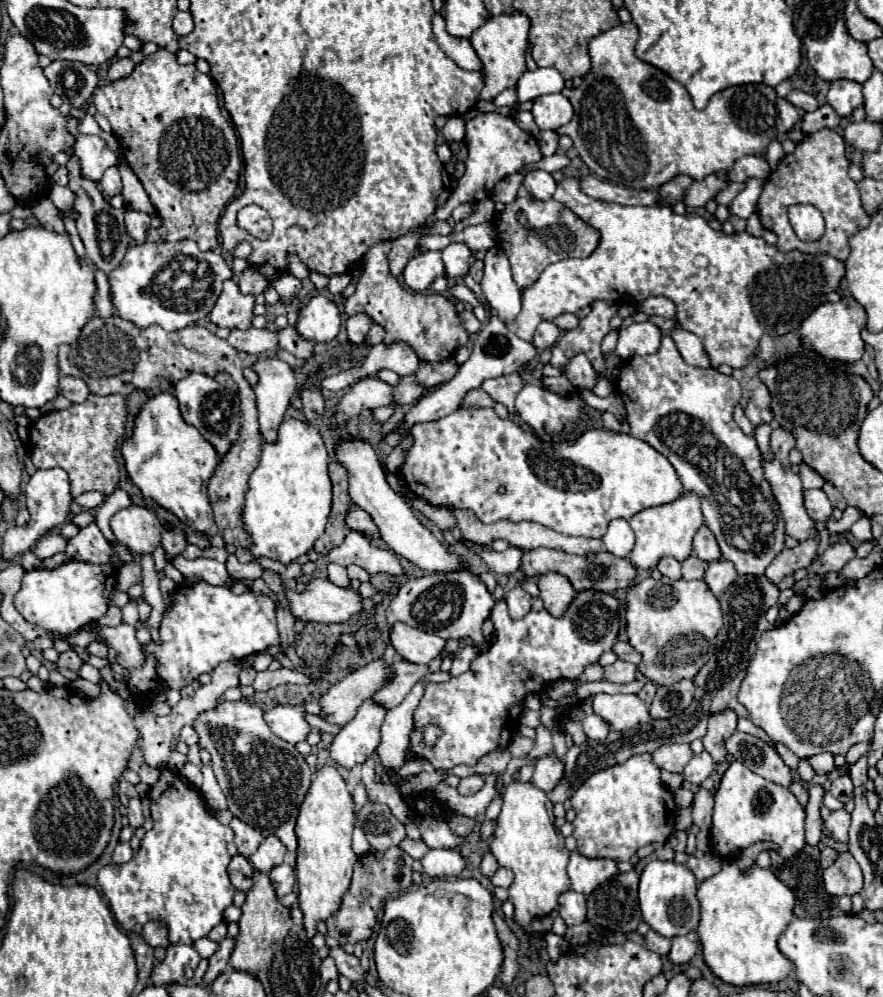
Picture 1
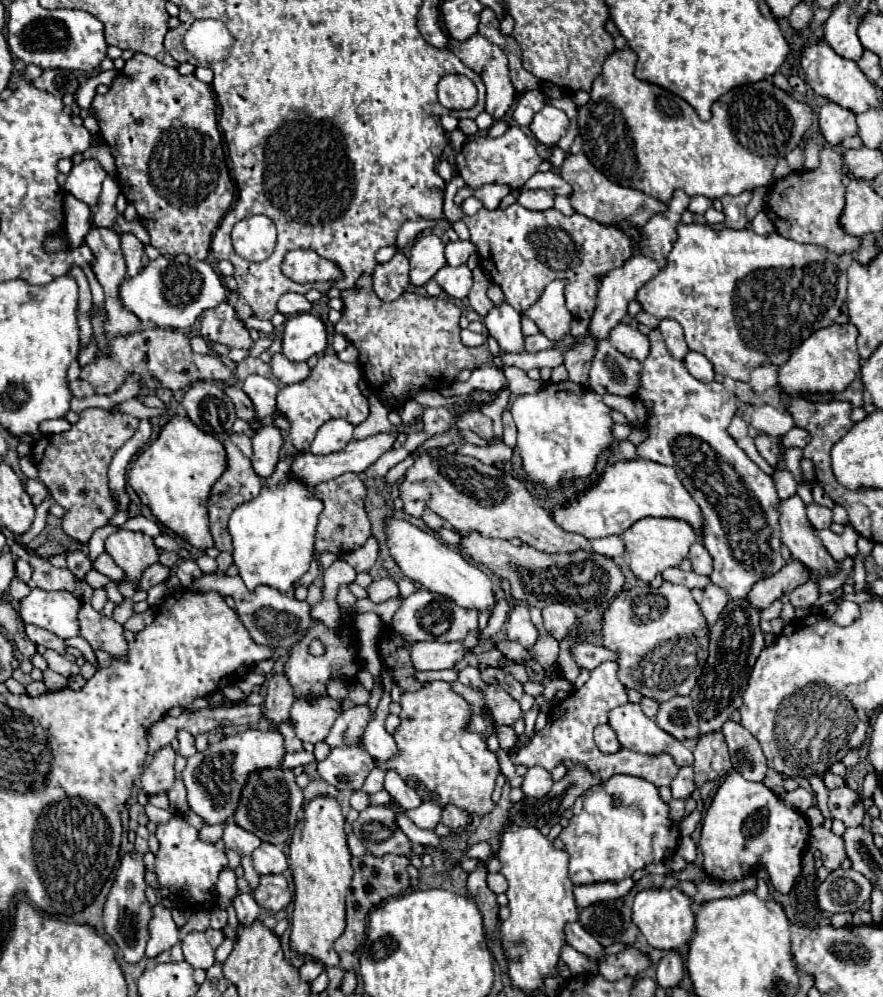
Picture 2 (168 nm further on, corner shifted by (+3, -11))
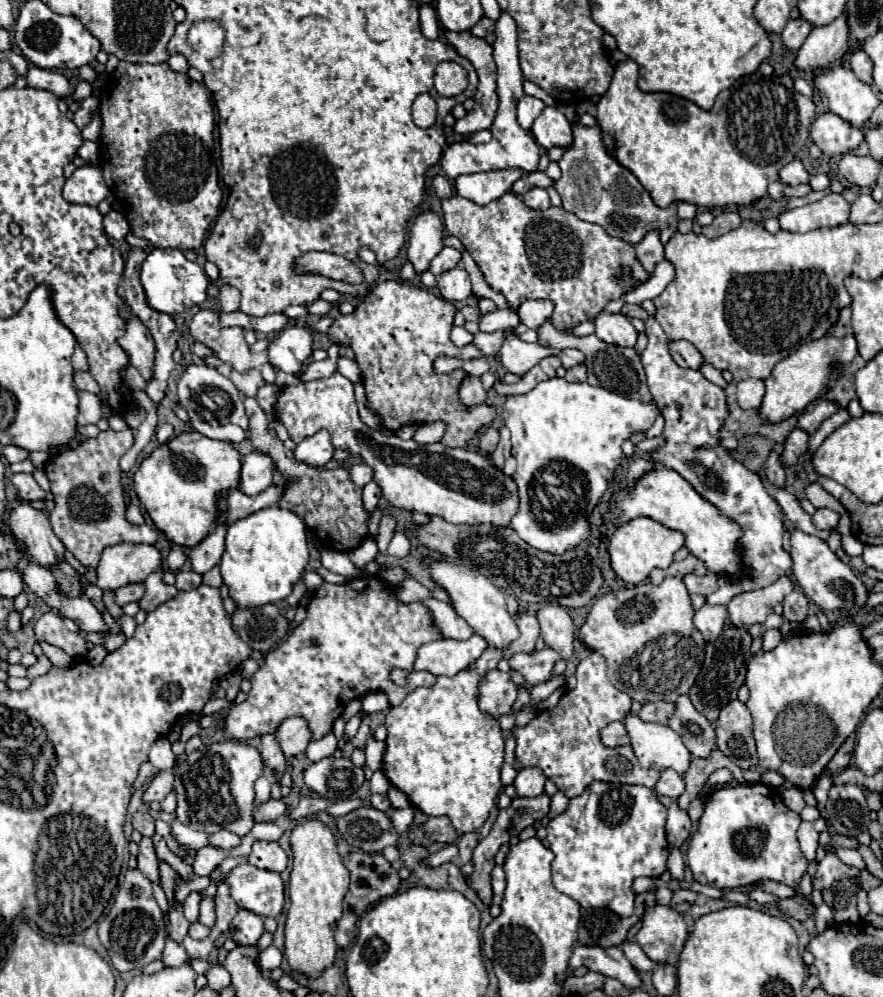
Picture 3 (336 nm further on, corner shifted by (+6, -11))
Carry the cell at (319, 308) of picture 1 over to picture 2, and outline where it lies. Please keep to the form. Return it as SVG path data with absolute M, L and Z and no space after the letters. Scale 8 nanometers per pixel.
M300 313L288 319L282 337L282 353L290 361L306 361L312 355L320 355L326 345L328 333L320 317Z

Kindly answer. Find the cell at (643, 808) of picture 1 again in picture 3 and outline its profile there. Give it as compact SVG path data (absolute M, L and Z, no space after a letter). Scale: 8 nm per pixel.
M595 781L591 783L591 787L588 787L580 796L572 798L569 801L568 808L562 814L553 817L547 825L547 841L549 841L549 849L553 851L555 859L551 861L551 869L553 869L553 885L573 897L581 907L585 909L609 909L621 917L629 917L633 913L633 901L635 901L635 893L631 891L631 885L633 885L633 879L637 877L659 877L665 869L667 869L667 857L669 857L669 845L667 845L667 839L665 839L665 817L667 817L667 809L659 803L657 795L653 793L653 789L647 789L647 787L639 787L639 785L617 785L617 783L603 783L603 781Z

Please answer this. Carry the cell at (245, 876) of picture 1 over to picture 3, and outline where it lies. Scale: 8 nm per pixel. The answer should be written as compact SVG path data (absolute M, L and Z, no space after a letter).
M239 909L229 925L229 931L237 945L257 945L263 935L263 919L251 911Z

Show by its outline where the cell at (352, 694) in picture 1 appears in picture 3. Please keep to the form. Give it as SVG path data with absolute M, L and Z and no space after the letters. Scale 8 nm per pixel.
M289 717L275 729L275 739L279 739L279 747L285 757L295 757L307 749L311 733L305 719Z

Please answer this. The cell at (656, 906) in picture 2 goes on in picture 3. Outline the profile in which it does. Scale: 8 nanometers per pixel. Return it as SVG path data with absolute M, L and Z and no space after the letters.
M655 905L645 911L635 941L651 961L671 963L675 967L687 935L687 925L681 913L665 905Z

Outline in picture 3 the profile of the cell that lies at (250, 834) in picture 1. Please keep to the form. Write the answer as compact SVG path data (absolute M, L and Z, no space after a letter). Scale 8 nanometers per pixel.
M217 831L213 835L209 835L209 845L211 847L219 847L219 849L233 849L241 843L241 839L231 833L231 831Z

